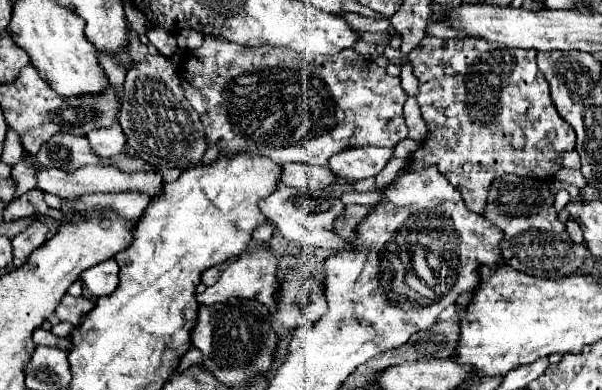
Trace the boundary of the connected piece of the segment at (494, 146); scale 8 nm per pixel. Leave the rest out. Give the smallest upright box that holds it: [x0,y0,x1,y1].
[409,35,575,215]

